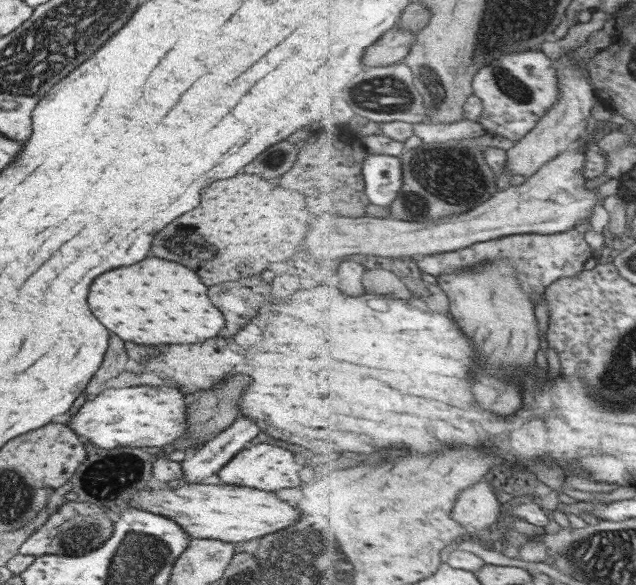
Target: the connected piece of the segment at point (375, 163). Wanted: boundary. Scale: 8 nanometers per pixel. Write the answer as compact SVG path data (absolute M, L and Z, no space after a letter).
M371 154L364 164L364 173L370 202L390 209L405 186L403 158Z

